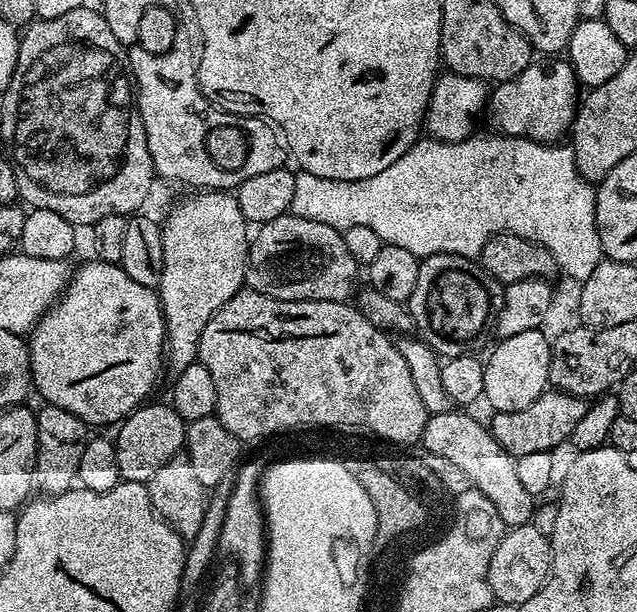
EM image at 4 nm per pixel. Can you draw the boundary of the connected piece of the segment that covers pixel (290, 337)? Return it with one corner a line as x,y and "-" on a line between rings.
245,287
216,312
210,323
206,323
206,328
202,331
202,339
198,343
200,352
198,361
206,367
206,371
210,371
210,376
214,378
214,391
218,391
214,416
220,420
222,427
226,427
226,431
230,431
230,435
234,435
241,443
259,442
260,434
283,428
285,425
299,424
300,421
334,421
368,425
368,428
387,434
388,438
394,438
396,443
408,447
411,441
419,442
423,438
430,414
426,411
422,399
418,399
414,379
410,376
410,367
406,367
406,361
402,359
402,353
398,351
393,338
388,337
391,336
385,330
370,323
370,319
366,319
363,312
348,301
283,301

